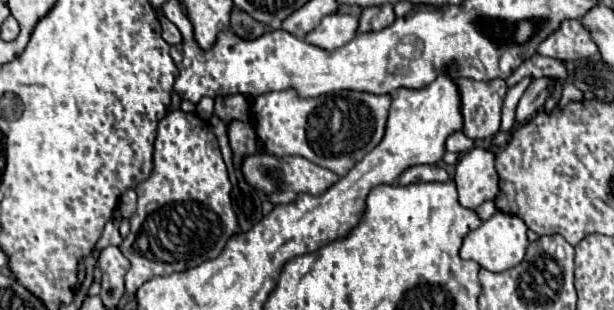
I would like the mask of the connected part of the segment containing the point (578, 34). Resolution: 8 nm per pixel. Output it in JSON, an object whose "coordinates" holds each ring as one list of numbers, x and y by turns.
{"coordinates":[[562,20,560,28,540,42,538,52,564,62,580,62,588,56,594,56,598,48,590,40,590,34,582,28,580,20]]}

